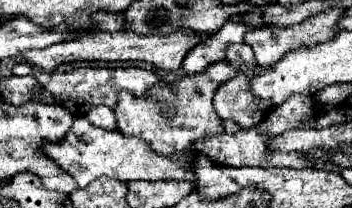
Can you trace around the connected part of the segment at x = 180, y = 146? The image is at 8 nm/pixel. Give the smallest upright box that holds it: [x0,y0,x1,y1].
[115,60,237,156]

